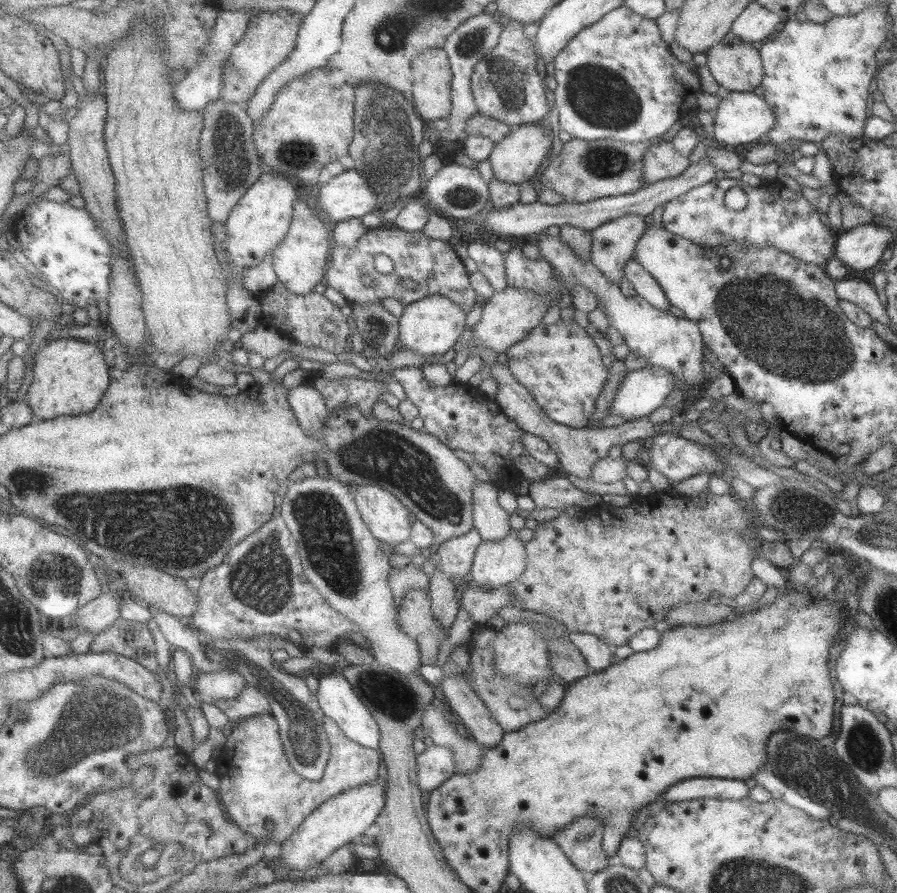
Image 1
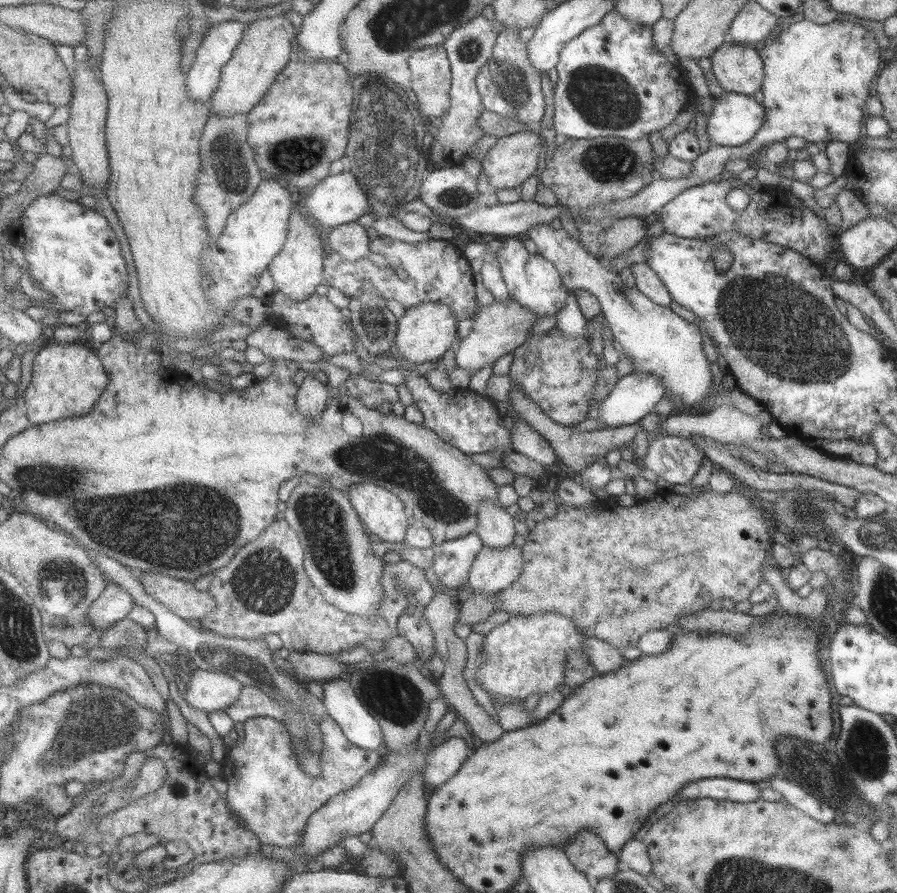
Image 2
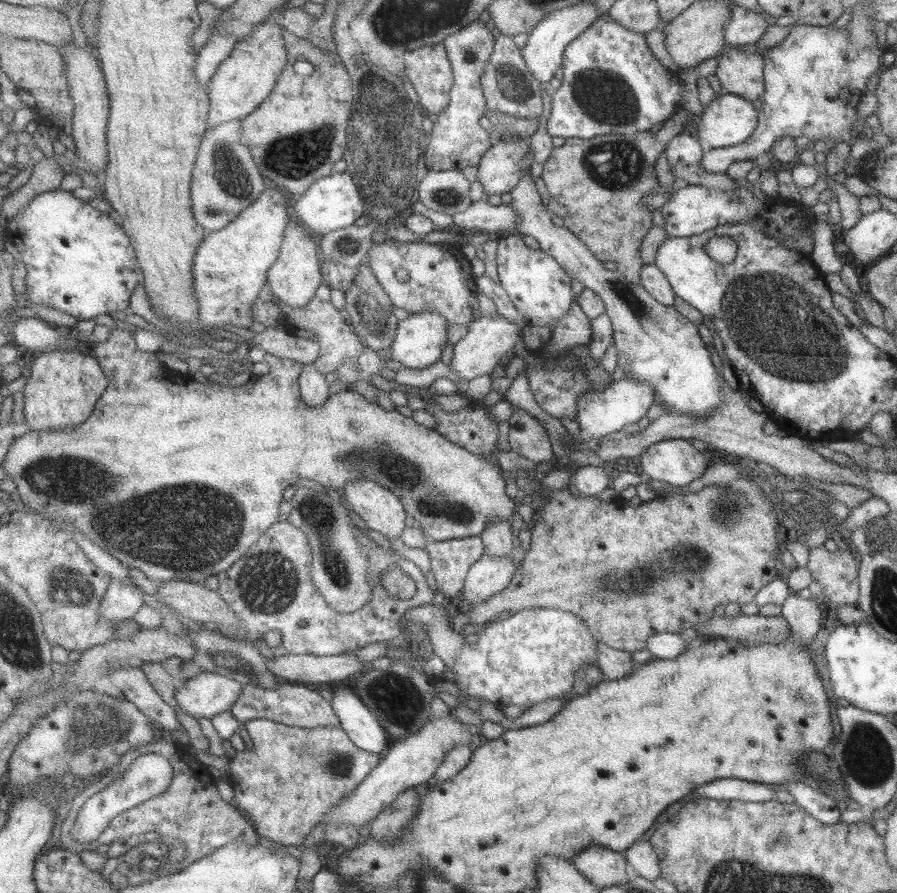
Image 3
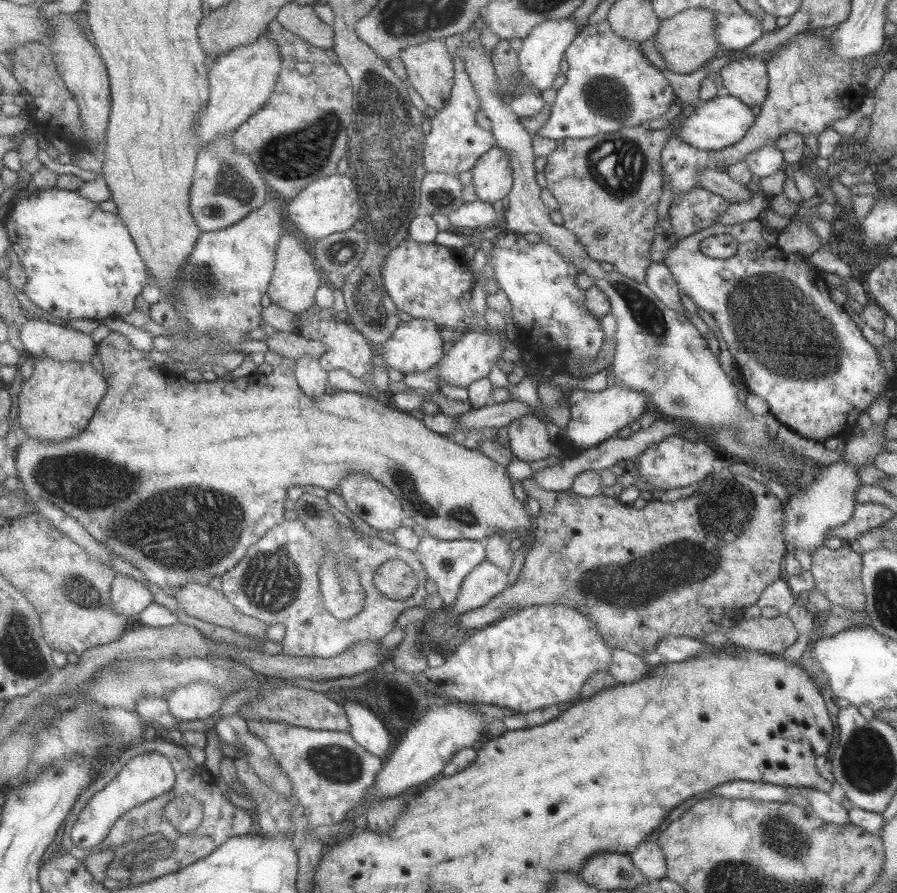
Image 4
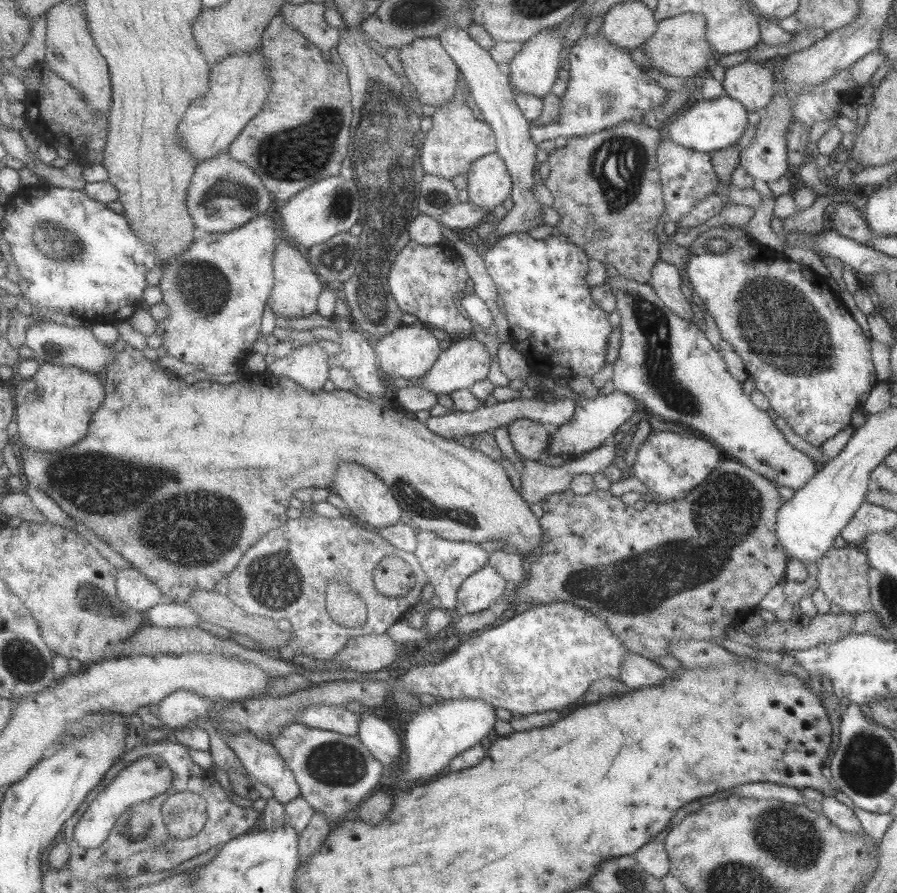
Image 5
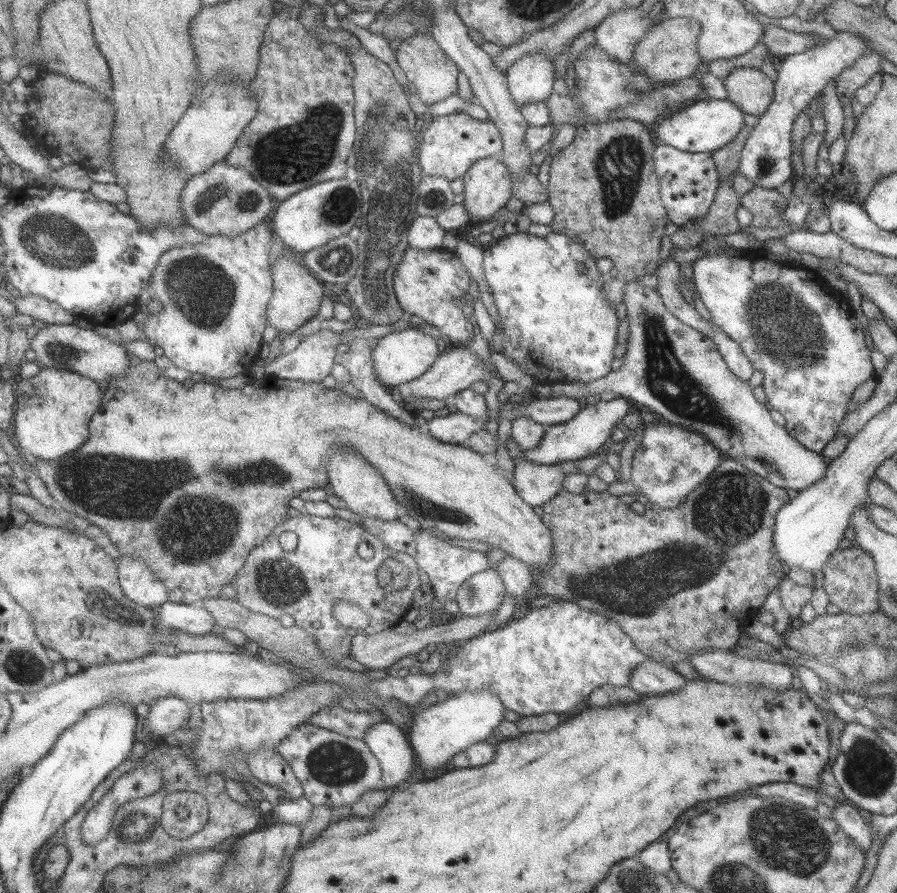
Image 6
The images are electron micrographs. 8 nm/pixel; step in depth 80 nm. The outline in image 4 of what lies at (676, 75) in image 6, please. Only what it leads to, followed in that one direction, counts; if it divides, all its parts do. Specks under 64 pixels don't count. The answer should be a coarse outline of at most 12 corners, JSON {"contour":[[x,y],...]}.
{"contour":[[693,7],[653,36],[667,69],[689,74],[721,51],[715,14]]}

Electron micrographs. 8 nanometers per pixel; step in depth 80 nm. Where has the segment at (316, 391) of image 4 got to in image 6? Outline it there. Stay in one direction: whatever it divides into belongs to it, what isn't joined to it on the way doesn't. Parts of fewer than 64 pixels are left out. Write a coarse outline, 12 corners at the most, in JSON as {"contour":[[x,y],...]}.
{"contour":[[322,327],[265,372],[307,384],[336,365],[341,333]]}

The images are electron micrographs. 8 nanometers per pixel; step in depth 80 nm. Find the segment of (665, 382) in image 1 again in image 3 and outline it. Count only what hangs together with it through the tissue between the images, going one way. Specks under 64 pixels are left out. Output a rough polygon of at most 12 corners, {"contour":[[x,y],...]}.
{"contour":[[623,377],[584,392],[581,441],[621,432],[646,416],[655,392]]}

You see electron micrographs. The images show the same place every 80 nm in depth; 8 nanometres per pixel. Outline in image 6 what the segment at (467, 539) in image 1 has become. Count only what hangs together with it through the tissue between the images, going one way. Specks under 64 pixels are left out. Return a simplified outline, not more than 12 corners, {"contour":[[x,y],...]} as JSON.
{"contour":[[415,532],[415,562],[435,600],[457,600],[459,585],[487,570],[484,552]]}

